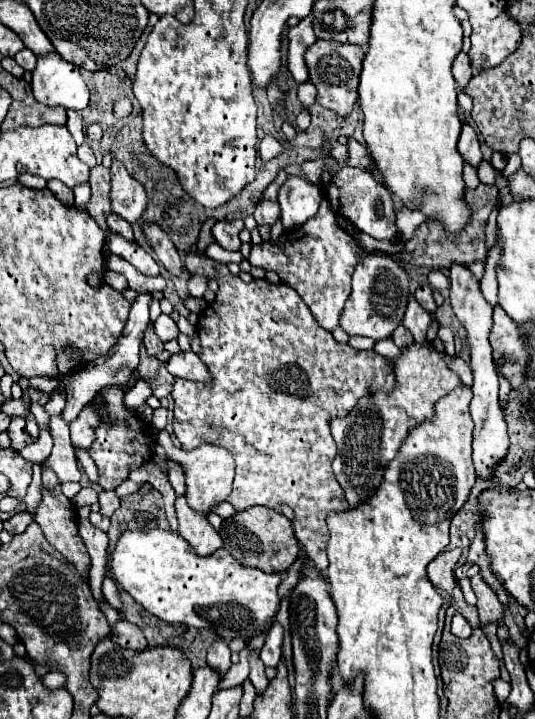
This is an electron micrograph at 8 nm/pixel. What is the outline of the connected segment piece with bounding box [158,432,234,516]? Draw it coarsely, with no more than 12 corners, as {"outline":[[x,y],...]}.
{"outline":[[166,432],[158,444],[186,468],[186,498],[206,516],[228,498],[234,460],[204,444],[184,452]]}

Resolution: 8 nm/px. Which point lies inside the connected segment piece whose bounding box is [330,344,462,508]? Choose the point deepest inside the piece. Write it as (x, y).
(370, 436)

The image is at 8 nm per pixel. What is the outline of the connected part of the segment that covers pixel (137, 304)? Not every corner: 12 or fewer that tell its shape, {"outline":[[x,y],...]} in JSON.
{"outline":[[152,292],[132,302],[130,318],[106,358],[60,378],[62,418],[110,384],[134,386],[134,370],[150,324]]}

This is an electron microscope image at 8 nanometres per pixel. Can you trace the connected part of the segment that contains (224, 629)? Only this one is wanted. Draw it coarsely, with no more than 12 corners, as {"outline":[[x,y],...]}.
{"outline":[[126,530],[120,586],[226,642],[268,634],[282,574],[180,534]]}

